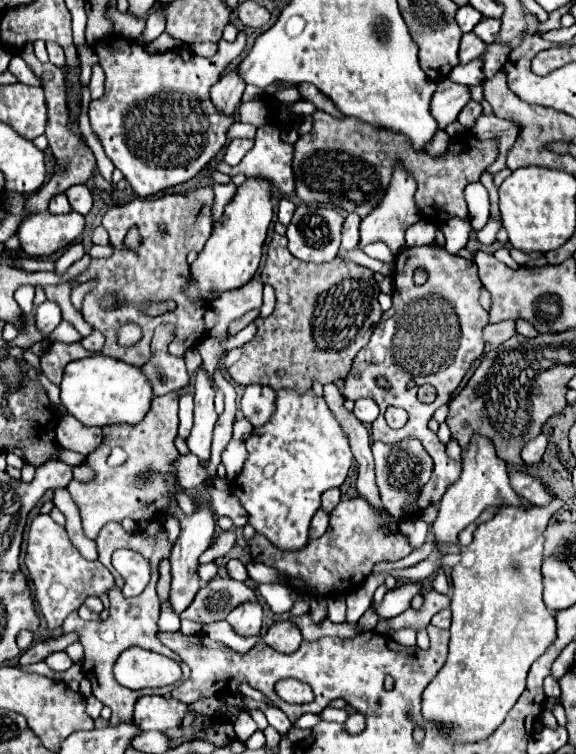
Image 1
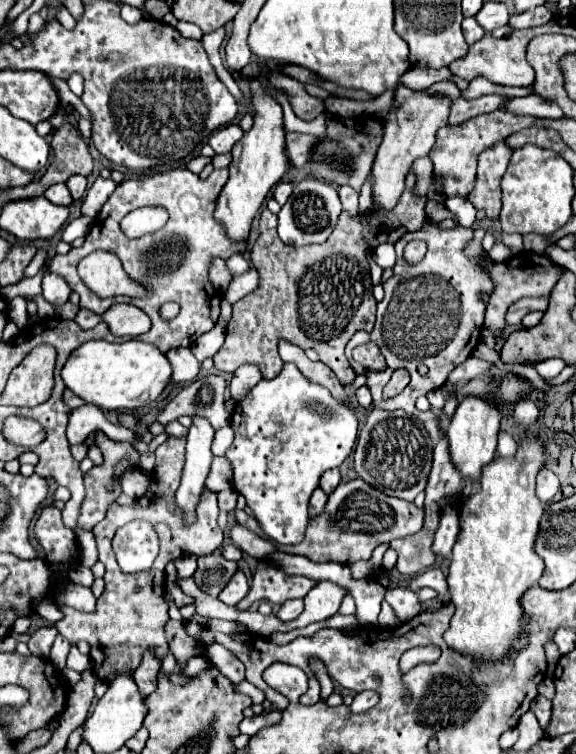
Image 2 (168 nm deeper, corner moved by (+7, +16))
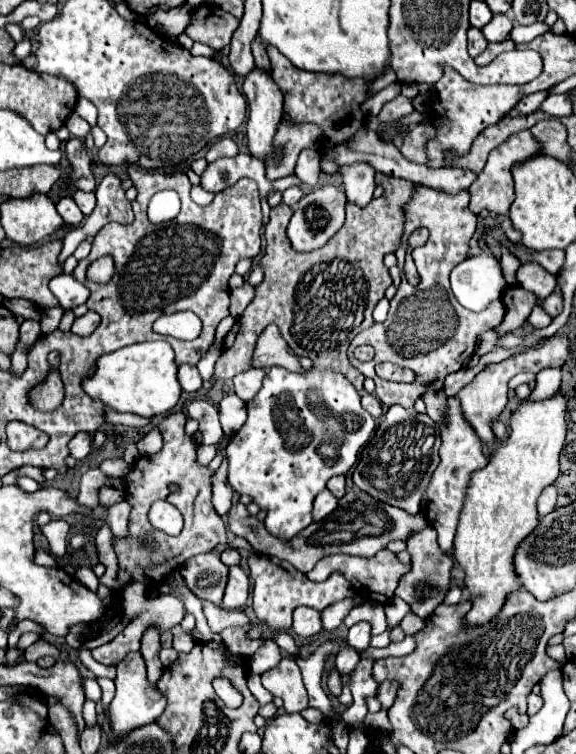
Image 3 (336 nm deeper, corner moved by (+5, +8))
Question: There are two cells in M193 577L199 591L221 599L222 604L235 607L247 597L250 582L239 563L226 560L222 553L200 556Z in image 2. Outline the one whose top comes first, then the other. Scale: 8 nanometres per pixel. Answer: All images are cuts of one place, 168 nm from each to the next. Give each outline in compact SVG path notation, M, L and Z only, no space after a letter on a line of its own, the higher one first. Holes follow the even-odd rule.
M220 552L198 557L197 564L192 578L201 593L212 597L221 594L240 567L239 563L226 560Z
M239 567L238 572L232 576L231 580L225 586L224 590L219 594L222 604L229 607L235 607L247 597L250 589L250 582L246 578L243 568Z

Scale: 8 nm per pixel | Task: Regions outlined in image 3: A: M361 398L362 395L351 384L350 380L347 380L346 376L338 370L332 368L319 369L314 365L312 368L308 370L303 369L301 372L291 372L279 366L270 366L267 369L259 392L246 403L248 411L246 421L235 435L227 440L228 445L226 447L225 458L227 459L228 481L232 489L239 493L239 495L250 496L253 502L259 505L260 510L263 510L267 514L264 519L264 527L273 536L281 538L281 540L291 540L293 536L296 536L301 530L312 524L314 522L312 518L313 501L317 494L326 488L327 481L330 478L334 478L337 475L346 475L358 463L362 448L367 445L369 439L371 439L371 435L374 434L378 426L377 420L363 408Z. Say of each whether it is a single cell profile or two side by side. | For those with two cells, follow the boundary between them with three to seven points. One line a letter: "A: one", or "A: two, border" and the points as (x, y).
A: one

